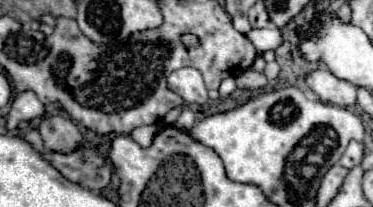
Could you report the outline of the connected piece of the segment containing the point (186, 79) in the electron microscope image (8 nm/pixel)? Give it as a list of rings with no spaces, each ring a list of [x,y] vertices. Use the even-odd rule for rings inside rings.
[[[182,67],[178,71],[172,71],[168,77],[168,87],[178,93],[186,103],[206,105],[210,101],[202,73],[194,67]]]

